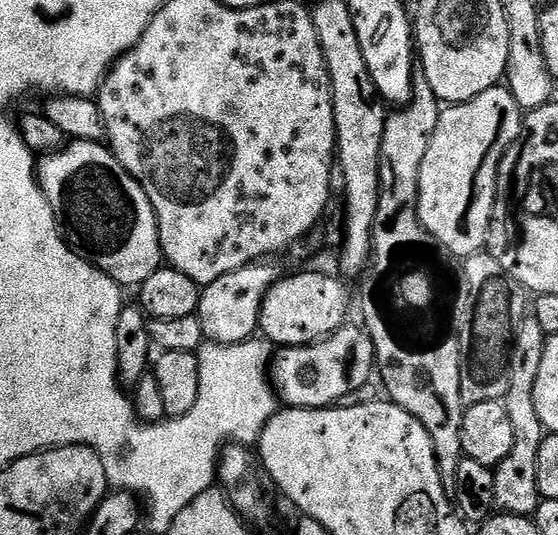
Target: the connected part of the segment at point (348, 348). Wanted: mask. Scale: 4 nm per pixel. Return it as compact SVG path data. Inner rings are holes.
M345 323L331 333L328 337L323 337L321 341L314 341L311 345L285 345L275 350L274 356L270 361L270 380L272 382L272 388L279 400L283 402L285 406L294 409L327 409L335 406L337 403L343 402L347 393L356 393L364 384L367 383L371 377L374 377L374 366L376 363L376 349L372 345L372 341L368 338L367 333L363 328L357 327L356 329L351 323Z

